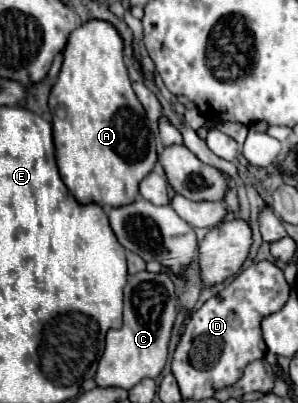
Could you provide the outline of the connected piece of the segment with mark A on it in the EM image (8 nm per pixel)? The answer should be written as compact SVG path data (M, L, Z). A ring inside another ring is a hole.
M102 20L76 28L48 100L58 172L78 204L120 208L138 198L138 184L158 162L158 144L138 102L122 56L122 38Z

